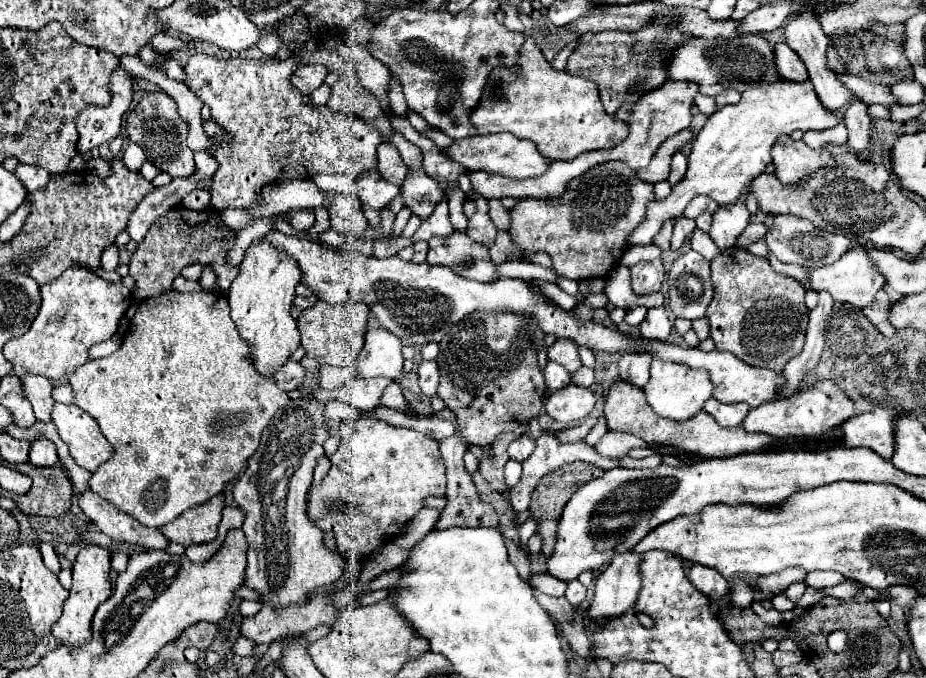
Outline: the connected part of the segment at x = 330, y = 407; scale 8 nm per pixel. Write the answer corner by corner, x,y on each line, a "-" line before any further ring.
329,402
325,410
325,422
331,418
343,418
343,420
353,420
355,416
361,416
357,408
351,408
347,402

